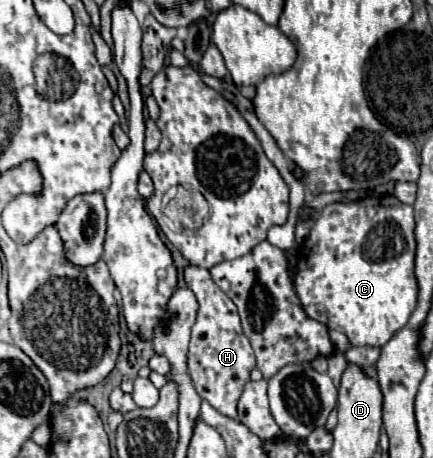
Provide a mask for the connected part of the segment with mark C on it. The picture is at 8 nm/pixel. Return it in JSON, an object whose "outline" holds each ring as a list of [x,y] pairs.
{"outline":[[[385,195],[379,199],[365,197],[353,203],[327,205],[297,253],[293,279],[305,313],[311,319],[327,325],[329,329],[345,333],[353,347],[383,347],[391,339],[391,335],[407,323],[417,305],[417,279],[413,273],[413,227],[413,207],[397,201],[393,195]]]}

